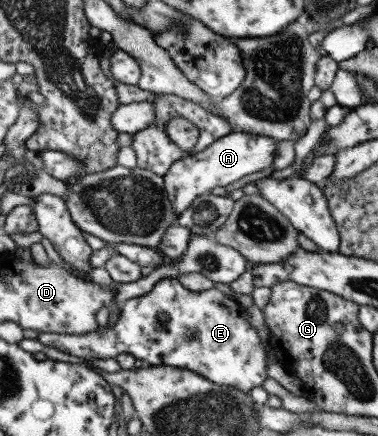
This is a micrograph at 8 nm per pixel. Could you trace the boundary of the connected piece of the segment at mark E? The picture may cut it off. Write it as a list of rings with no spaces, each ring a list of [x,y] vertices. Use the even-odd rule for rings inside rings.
[[[166,277],[157,280],[146,294],[125,302],[110,329],[82,334],[39,332],[35,339],[44,346],[85,360],[130,355],[144,365],[191,371],[216,385],[233,387],[242,393],[262,386],[268,378],[265,351],[256,331],[245,319],[244,308],[214,287],[190,292],[174,277]],[[160,311],[166,314],[164,322],[156,316]]]

